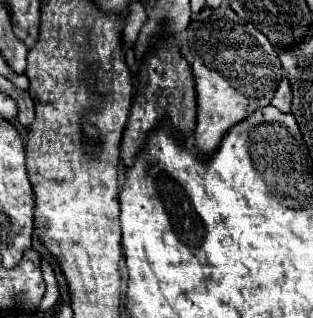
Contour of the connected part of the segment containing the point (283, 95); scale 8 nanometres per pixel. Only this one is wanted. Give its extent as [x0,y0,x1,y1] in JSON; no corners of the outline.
[271,79,293,113]

